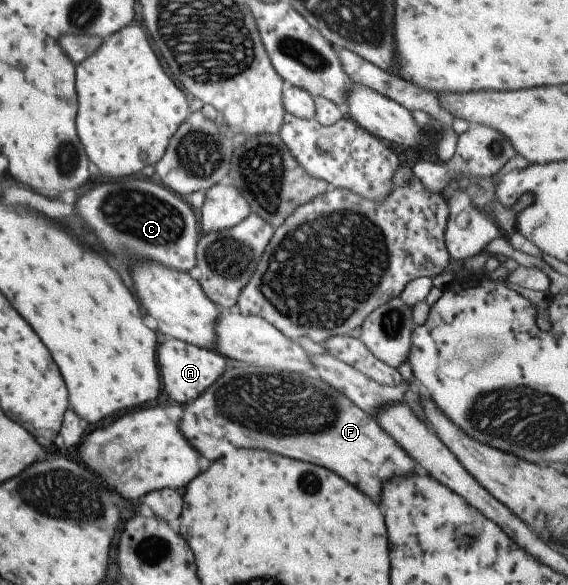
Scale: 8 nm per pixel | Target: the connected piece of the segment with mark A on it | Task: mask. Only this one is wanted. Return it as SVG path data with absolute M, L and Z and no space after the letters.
M166 337L156 349L156 363L162 379L162 389L176 404L184 405L201 394L225 370L229 360L222 354L207 348L184 343L173 337Z

